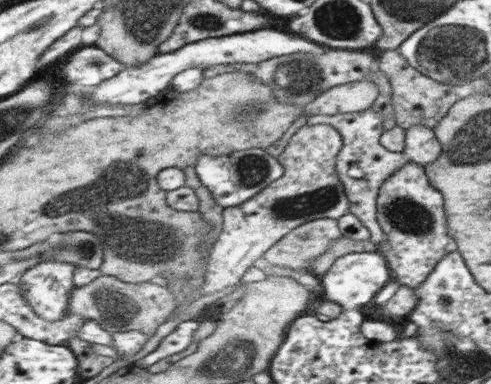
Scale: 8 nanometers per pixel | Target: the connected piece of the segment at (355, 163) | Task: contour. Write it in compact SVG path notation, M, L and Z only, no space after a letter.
M375 105L365 109L365 111L357 111L357 113L337 113L337 115L313 115L307 117L305 125L327 125L333 131L337 131L337 135L341 135L343 145L341 145L341 153L337 155L337 177L341 181L341 187L345 189L345 195L349 199L349 213L355 215L367 229L371 235L371 243L375 243L377 247L387 245L387 237L381 231L379 223L377 223L377 195L381 185L399 169L405 169L405 165L409 163L401 153L393 153L393 151L385 151L385 147L381 147L381 137L385 135L385 115L381 115Z

